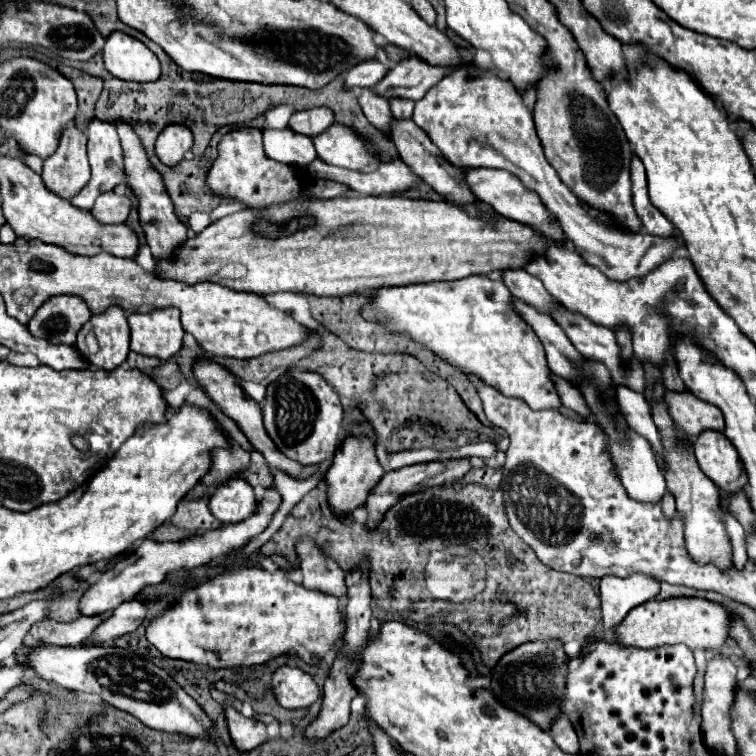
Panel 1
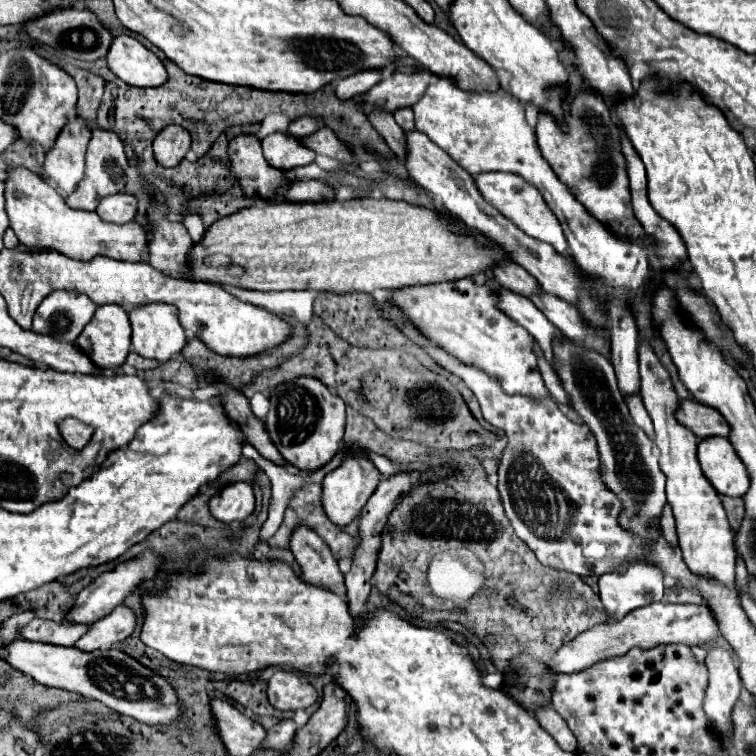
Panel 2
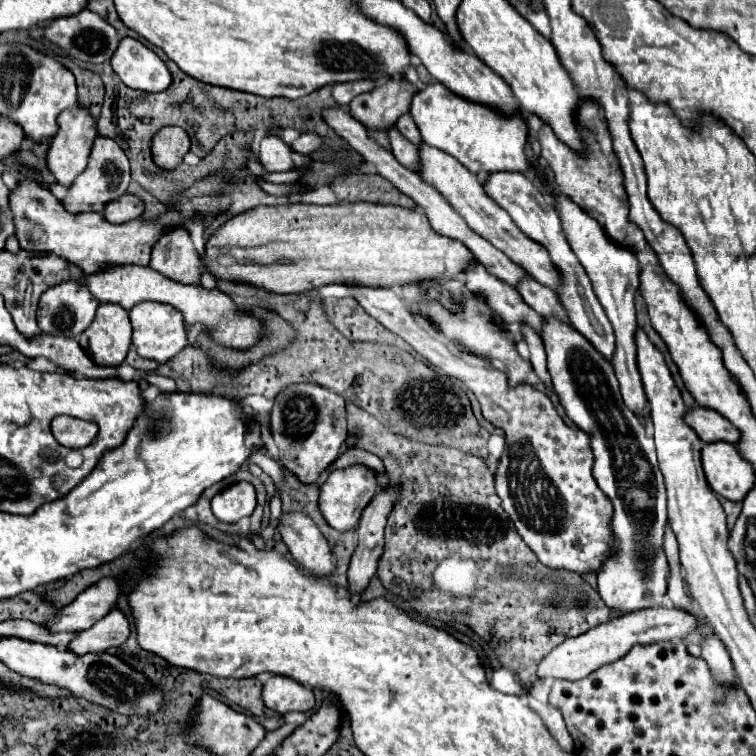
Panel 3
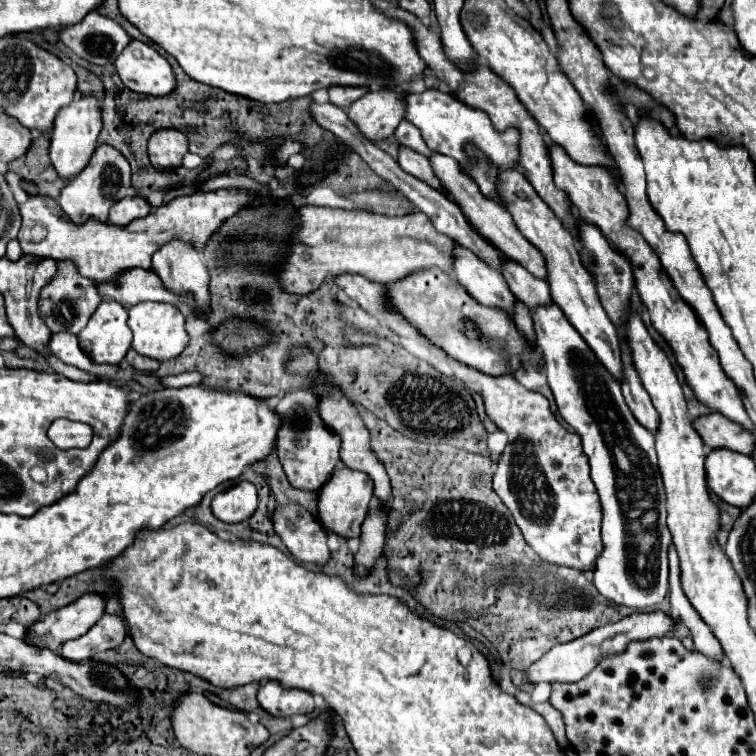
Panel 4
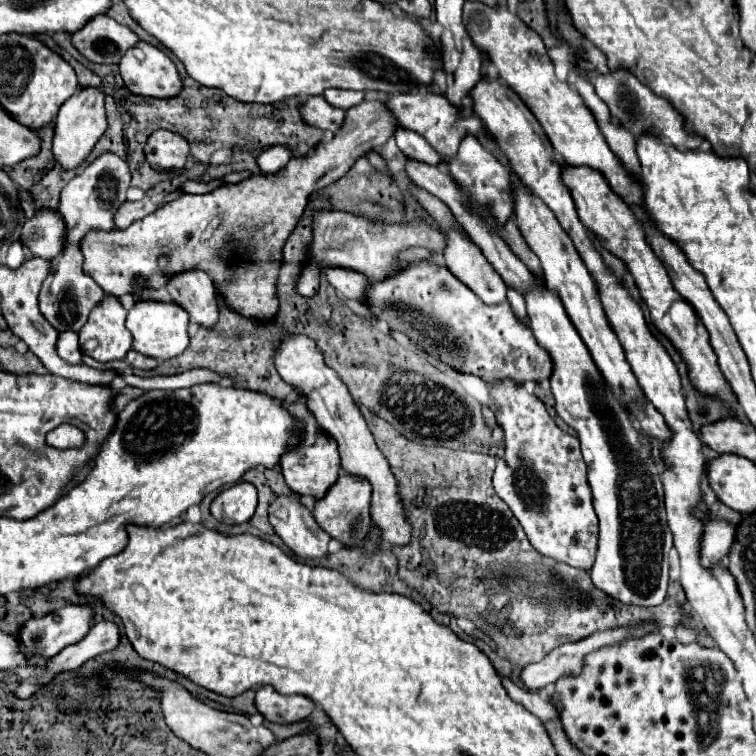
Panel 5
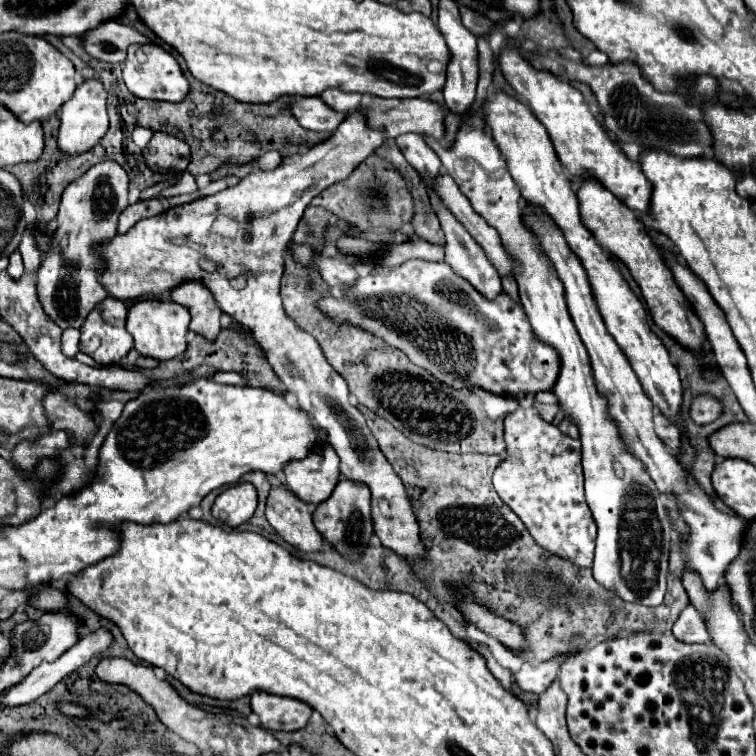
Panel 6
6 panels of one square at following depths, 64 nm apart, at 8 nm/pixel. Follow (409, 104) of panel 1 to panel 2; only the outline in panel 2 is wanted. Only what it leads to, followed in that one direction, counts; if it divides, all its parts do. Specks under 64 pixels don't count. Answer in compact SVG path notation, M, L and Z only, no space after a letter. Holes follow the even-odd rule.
M410 106L408 108L398 108L394 112L394 120L396 120L396 124L400 124L400 128L404 132L414 130L414 114L412 114L412 108Z

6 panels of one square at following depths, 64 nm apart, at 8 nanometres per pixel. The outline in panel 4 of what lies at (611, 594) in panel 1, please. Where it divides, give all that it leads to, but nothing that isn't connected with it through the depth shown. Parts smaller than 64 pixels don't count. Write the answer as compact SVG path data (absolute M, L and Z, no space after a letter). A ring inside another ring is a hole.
M552 304L544 308L532 310L532 320L536 328L538 348L542 350L548 384L554 392L558 410L562 418L582 436L584 452L590 460L592 480L600 494L604 520L602 520L602 540L604 550L596 560L594 568L594 586L598 592L618 606L628 608L652 608L660 604L668 594L668 546L672 542L670 530L666 526L666 508L664 508L664 484L660 480L656 450L654 450L654 434L648 432L638 420L632 416L626 406L620 384L616 378L604 370L604 364L598 362L596 354L590 350L586 340L576 332L576 328L566 320L562 310Z

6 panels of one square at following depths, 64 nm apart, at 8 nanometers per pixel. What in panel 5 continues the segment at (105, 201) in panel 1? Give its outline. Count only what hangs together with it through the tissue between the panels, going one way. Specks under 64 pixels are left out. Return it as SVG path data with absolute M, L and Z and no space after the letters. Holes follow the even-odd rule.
M144 196L142 200L138 202L130 202L126 200L118 210L116 210L116 216L114 216L114 224L116 228L128 228L134 220L140 220L148 214L152 214L156 210L156 206L150 202L148 196Z

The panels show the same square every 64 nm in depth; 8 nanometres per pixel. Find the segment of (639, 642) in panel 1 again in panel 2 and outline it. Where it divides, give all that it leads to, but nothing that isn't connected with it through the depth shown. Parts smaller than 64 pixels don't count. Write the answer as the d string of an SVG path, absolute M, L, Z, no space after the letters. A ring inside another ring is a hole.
M648 604L644 608L632 610L628 616L616 622L604 622L596 628L586 630L576 636L570 644L562 646L550 660L550 666L558 674L572 674L592 666L596 660L626 654L630 648L654 648L660 644L686 644L702 646L712 644L720 636L720 628L706 604Z

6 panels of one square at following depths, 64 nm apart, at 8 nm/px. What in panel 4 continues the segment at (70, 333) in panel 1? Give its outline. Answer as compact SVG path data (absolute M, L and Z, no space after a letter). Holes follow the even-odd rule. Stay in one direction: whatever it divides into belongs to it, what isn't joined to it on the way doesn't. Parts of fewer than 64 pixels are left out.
M60 260L56 278L48 286L42 288L38 310L40 310L40 316L48 324L52 334L56 334L56 332L80 334L80 330L88 324L88 320L92 318L92 314L94 314L94 310L98 308L100 302L102 302L102 298L96 292L96 284L92 280L80 276L74 262Z

